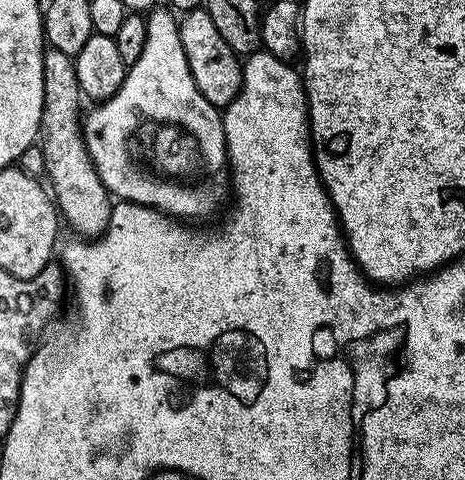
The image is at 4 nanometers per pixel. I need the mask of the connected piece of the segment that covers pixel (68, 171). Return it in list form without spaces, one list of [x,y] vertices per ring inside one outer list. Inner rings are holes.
[[[48,49],[43,55],[43,125],[41,127],[41,145],[47,161],[45,178],[62,221],[66,225],[68,222],[79,233],[76,235],[94,240],[111,222],[113,198],[108,194],[105,184],[101,184],[101,176],[97,176],[97,168],[87,151],[83,139],[81,110],[79,114],[79,98],[81,99],[81,91],[74,57],[65,52]]]

